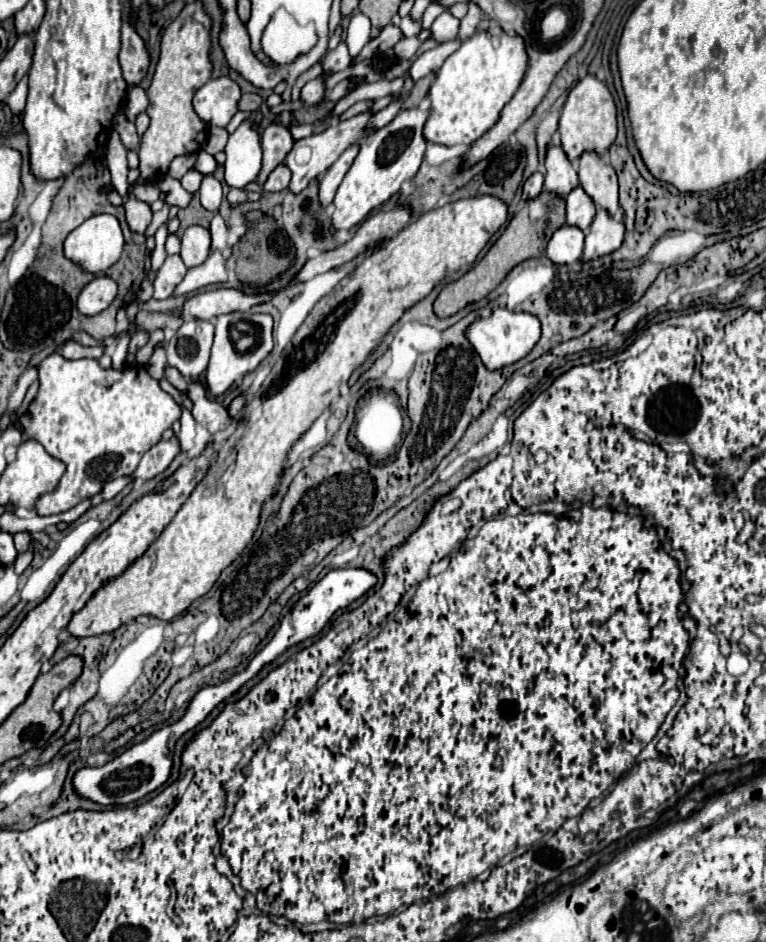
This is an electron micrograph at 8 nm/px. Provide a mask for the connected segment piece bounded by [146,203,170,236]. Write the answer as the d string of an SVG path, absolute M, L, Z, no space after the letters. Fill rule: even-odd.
M164 203L162 210L158 210L158 212L152 214L152 222L150 222L150 226L146 228L146 236L154 236L156 230L158 230L162 224L166 224L166 222L169 221L169 210L170 206Z

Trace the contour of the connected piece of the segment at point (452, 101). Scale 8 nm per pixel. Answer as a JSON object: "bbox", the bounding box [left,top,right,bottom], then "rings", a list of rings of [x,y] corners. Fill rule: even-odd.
{"bbox":[424,24,528,146],"rings":[[[498,24],[490,26],[488,30],[482,30],[474,34],[472,38],[464,40],[462,46],[450,54],[440,68],[438,78],[430,86],[430,118],[424,126],[424,138],[428,142],[444,144],[444,146],[456,146],[456,144],[472,144],[478,140],[482,134],[486,134],[500,118],[500,112],[504,104],[516,94],[524,74],[528,68],[528,52],[522,36],[510,36],[506,34]]]}

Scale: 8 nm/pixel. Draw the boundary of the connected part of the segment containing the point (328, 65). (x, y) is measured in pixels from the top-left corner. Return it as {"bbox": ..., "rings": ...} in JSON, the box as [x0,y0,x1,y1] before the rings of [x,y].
{"bbox":[322,42,350,72],"rings":[[[340,42],[334,50],[328,50],[326,56],[322,58],[322,66],[326,72],[340,72],[346,70],[350,66],[350,54],[348,54],[348,46],[344,42]]]}

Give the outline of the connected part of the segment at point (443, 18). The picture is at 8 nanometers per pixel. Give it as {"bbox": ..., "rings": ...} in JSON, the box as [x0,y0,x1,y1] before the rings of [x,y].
{"bbox":[430,10,460,42],"rings":[[[444,10],[430,26],[430,38],[436,42],[450,42],[456,40],[458,36],[458,28],[460,28],[460,20],[454,18],[448,10]]]}

